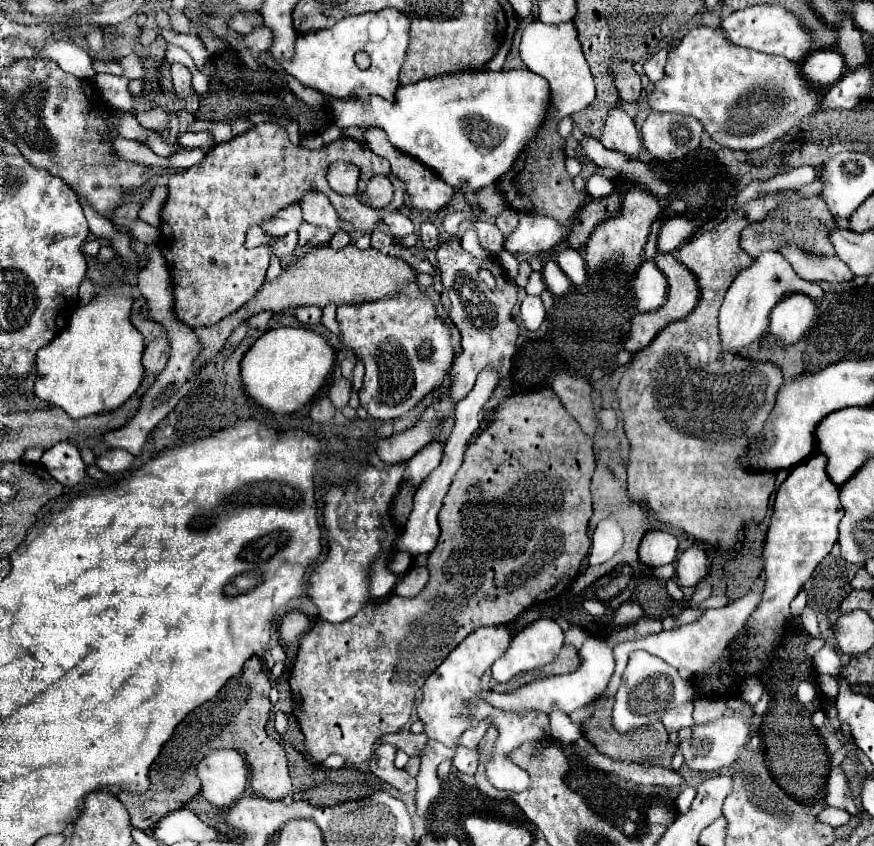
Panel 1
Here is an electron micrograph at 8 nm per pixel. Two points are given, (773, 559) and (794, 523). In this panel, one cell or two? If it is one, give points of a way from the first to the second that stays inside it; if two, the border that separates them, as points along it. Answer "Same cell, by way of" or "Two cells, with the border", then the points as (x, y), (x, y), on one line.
Same cell, by way of (779, 562)

